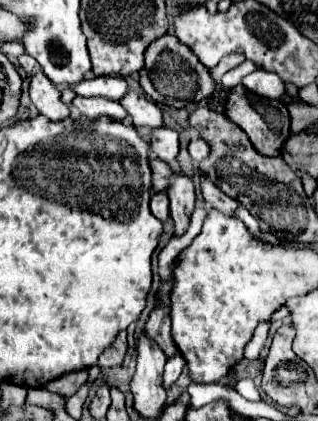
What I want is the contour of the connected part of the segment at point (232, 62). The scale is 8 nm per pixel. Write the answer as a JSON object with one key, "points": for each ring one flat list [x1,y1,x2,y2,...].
{"points":[[234,53,225,56,220,61,220,64,218,64,218,66,216,66,214,70,212,70,212,76,214,76,214,80,216,80,216,82,220,82,220,78,222,78,222,74,224,74,224,72,228,72,228,70,232,70,232,68,235,68,245,60,246,58,242,54]]}

